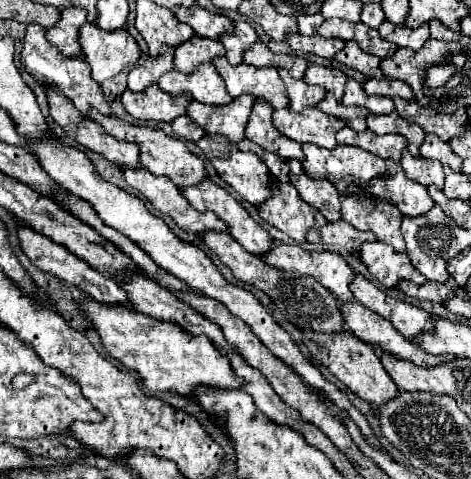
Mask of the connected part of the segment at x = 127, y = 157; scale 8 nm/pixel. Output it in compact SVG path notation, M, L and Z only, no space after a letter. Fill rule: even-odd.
M81 119L75 133L67 133L67 137L77 141L79 145L83 145L85 149L99 153L101 157L115 163L117 167L143 169L143 165L139 161L137 145L127 143L127 141L117 141L115 137L107 135L105 129L101 129L101 125L97 125L91 119Z

